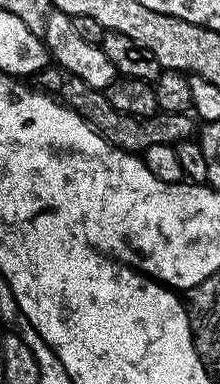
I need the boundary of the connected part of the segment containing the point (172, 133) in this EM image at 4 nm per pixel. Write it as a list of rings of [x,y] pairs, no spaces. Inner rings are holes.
[[[54,64],[47,65],[44,70],[34,75],[33,82],[44,94],[51,95],[52,98],[68,106],[70,110],[75,110],[100,136],[121,150],[141,152],[153,144],[175,146],[178,142],[190,139],[197,130],[196,119],[190,113],[164,114],[159,112],[153,118],[138,118],[117,112],[117,108],[109,104],[104,91],[89,88],[89,84],[81,80],[81,76],[73,76],[67,70],[61,70]]]

